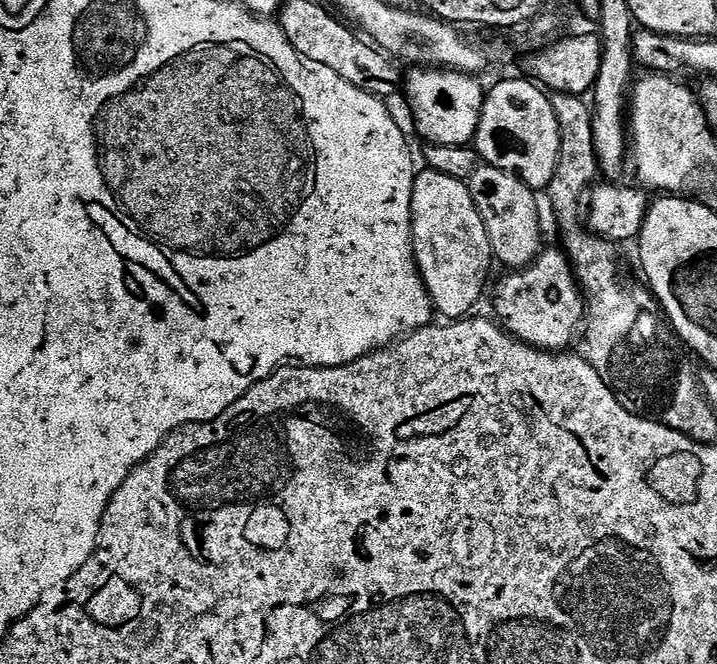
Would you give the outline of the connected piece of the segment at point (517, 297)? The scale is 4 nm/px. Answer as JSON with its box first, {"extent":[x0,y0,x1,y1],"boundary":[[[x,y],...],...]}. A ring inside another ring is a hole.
{"extent":[495,247,586,354],"boundary":[[[545,247],[527,268],[507,273],[508,277],[496,288],[495,319],[521,344],[560,354],[571,349],[568,347],[575,336],[577,339],[586,316],[586,305],[567,255],[556,248]]]}

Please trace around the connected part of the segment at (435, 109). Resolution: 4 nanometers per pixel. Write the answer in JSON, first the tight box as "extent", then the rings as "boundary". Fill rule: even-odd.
{"extent":[402,67,486,145],"boundary":[[[413,67],[402,84],[403,95],[408,95],[416,128],[428,139],[429,145],[471,145],[476,138],[478,122],[486,95],[485,85],[480,85],[475,75],[447,68]]]}

